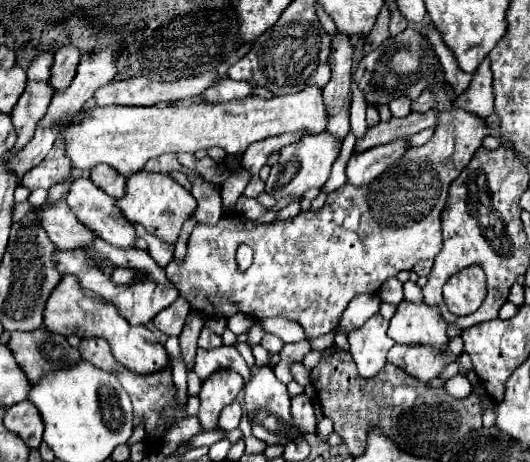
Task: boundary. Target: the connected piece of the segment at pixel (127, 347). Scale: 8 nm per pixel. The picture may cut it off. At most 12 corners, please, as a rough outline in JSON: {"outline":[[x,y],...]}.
{"outline":[[64,275],[44,327],[64,337],[104,337],[136,375],[168,365],[166,347],[110,303]]}

